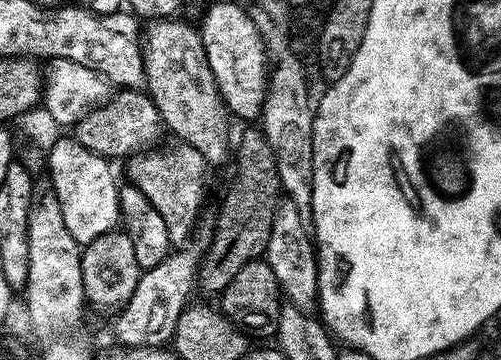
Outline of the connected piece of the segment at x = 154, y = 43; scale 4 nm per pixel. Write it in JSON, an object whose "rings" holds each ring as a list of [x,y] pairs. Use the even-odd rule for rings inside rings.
{"rings":[[[173,16],[159,18],[144,27],[140,45],[145,65],[145,86],[168,133],[170,130],[174,139],[195,148],[199,156],[207,159],[210,167],[217,168],[231,158],[231,115],[221,99],[211,64],[207,64],[200,29],[177,20]]]}

